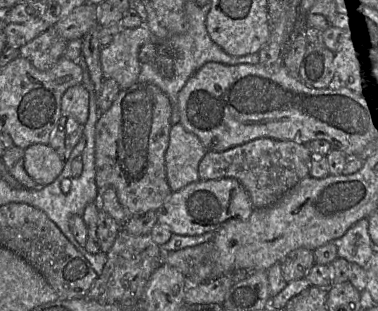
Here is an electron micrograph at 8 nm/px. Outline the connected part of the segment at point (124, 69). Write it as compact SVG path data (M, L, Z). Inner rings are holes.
M146 27L118 28L114 39L100 50L100 62L105 79L114 79L120 90L138 81L141 62L140 48L145 43L161 43Z

